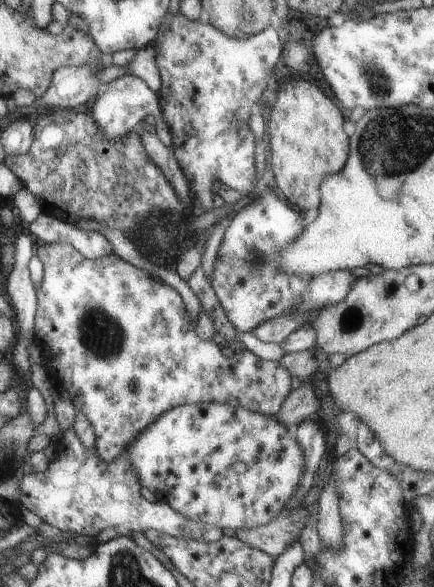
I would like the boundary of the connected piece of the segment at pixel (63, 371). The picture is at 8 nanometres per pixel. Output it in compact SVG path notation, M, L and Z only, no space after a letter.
M38 243L35 250L40 262L42 262L44 272L40 284L33 286L36 294L36 308L33 319L34 340L41 352L41 362L44 364L52 383L61 384L66 389L74 410L82 412L84 418L87 418L90 426L94 429L95 452L104 462L110 462L112 458L119 457L119 453L122 450L127 450L128 446L133 444L145 428L147 429L153 422L156 422L156 418L167 413L174 406L218 402L236 408L246 408L246 410L255 411L256 414L274 417L274 414L280 408L280 404L282 404L282 400L288 396L294 387L295 382L288 374L287 368L283 367L278 361L265 362L245 348L235 351L232 358L224 358L218 350L218 345L214 346L214 342L211 342L211 340L200 340L196 336L196 332L192 330L192 319L187 314L186 303L180 298L179 292L174 287L168 286L158 276L154 276L146 270L140 270L140 268L132 266L131 263L124 262L123 259L113 253L102 256L102 258L96 258L96 260L89 260L74 250L70 244L65 243Z

